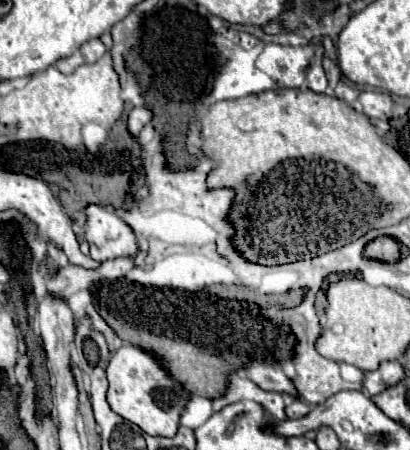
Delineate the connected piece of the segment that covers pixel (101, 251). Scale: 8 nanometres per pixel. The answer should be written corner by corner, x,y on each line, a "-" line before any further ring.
90,203
84,207
86,231
84,237
90,245
90,257
94,261
106,261
114,257
134,255
138,249
134,231
106,207

